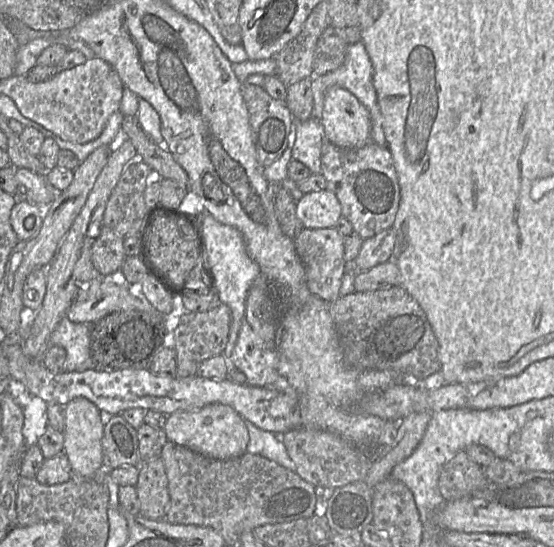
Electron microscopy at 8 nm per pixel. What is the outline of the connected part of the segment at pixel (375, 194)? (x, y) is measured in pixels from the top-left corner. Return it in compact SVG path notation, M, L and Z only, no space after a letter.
M326 138L321 150L321 166L321 174L327 181L327 190L336 195L341 204L342 216L352 224L353 231L363 240L392 227L399 208L401 193L393 158L387 147L371 141L358 148L342 148Z

